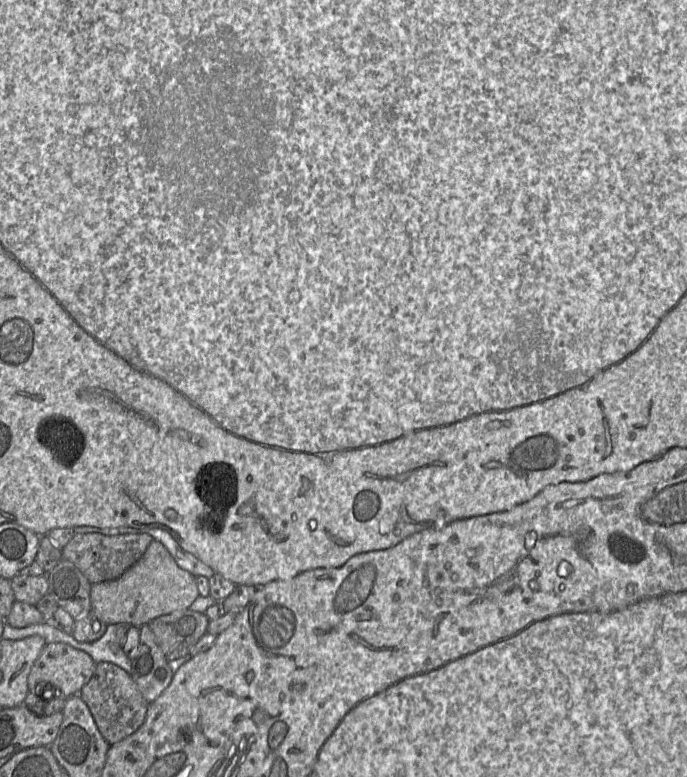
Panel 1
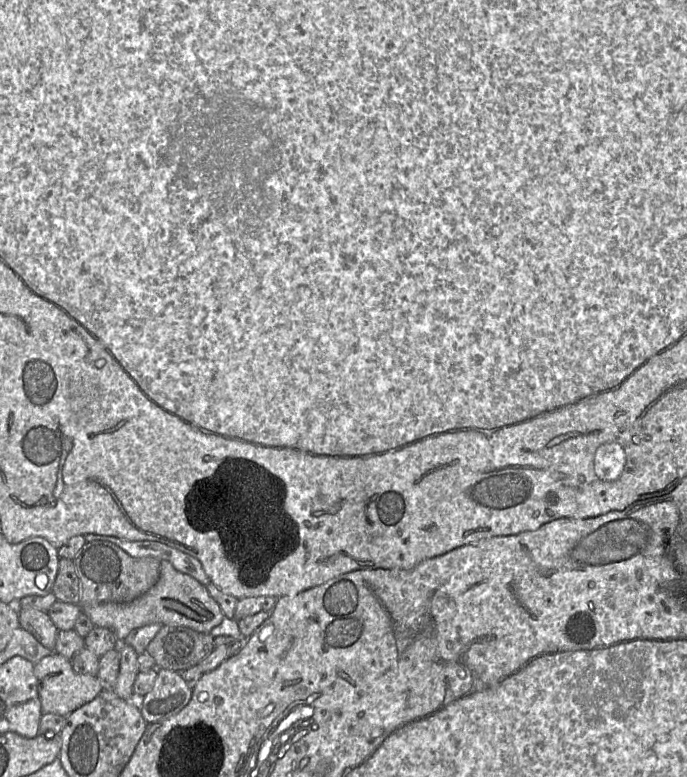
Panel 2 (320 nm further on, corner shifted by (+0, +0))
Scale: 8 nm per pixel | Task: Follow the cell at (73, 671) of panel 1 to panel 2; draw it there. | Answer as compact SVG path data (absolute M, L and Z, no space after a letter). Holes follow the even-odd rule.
M51 653L36 663L34 673L38 680L42 713L53 713L67 717L76 709L92 701L104 689L104 684L97 676L76 672L71 661L57 653Z

